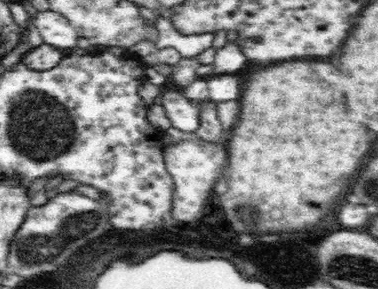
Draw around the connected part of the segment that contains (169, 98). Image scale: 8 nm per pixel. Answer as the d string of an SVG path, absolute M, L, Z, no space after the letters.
M182 90L165 91L162 106L172 126L184 132L196 132L202 126L202 107L186 98Z

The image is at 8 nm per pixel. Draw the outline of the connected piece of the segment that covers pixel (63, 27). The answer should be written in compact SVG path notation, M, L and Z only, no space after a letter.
M50 10L39 13L34 24L48 46L69 51L79 44L80 38L78 38L76 30L68 24L68 20Z

